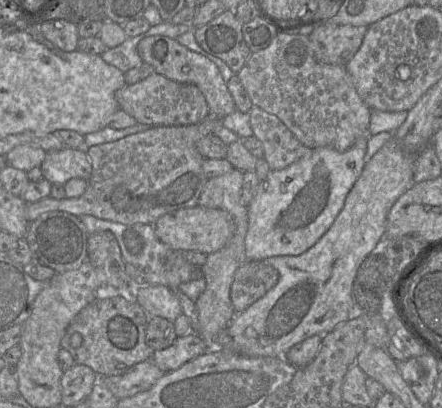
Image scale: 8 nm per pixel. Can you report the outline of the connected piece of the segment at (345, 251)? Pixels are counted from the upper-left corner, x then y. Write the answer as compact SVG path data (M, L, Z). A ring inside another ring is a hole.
M392 138L384 144L384 146L377 151L371 158L366 161L364 169L354 183L352 189L346 196L344 206L331 227L326 231L326 233L315 243L310 249L298 256L273 256L263 261L266 261L271 266L279 272L279 280L276 285L270 289L262 298L254 302L243 312L236 312L237 315L233 318L228 326L228 334L230 336L230 344L226 347L220 347L224 349L229 349L230 351L244 355L247 357L286 357L286 353L294 345L302 342L303 340L313 336L313 335L325 335L332 331L337 325L349 320L349 316L352 313L352 308L354 306L354 295L353 295L353 284L357 274L357 271L361 263L369 256L372 252L378 250L386 239L386 227L387 227L387 216L389 210L397 199L410 188L413 183L413 174L415 166L416 155L409 154L405 152L397 143L395 138Z

